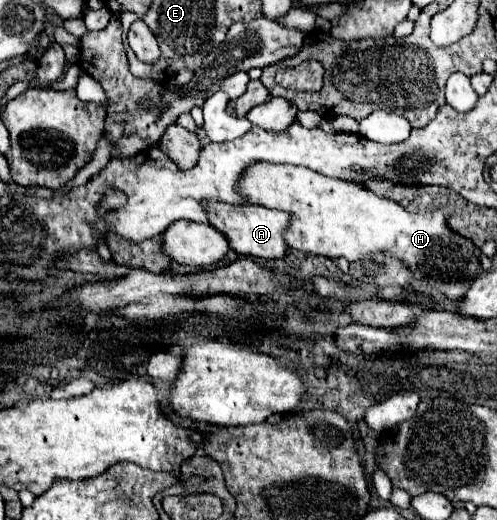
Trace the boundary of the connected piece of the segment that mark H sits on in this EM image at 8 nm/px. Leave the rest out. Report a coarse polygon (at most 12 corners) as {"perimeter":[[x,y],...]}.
{"perimeter":[[257,163],[251,203],[291,213],[289,247],[377,253],[429,281],[481,273],[445,211],[409,213],[307,167]]}

